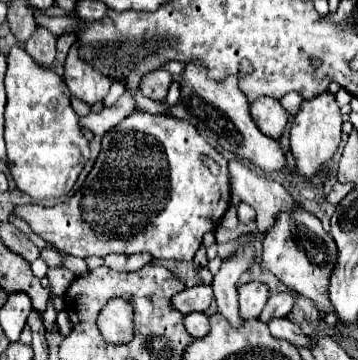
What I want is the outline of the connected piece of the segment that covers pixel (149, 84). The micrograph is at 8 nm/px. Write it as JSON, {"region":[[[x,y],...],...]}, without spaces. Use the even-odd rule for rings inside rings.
{"region":[[[157,70],[151,72],[143,82],[141,82],[141,92],[151,98],[151,100],[165,100],[169,86],[173,84],[173,76],[167,70]]]}

